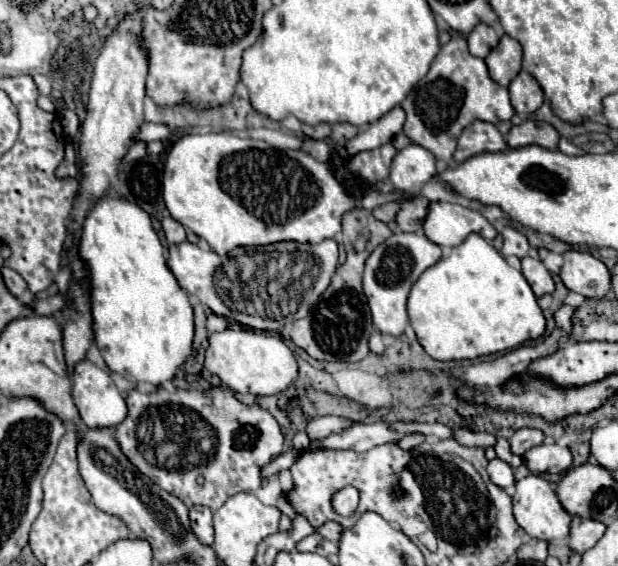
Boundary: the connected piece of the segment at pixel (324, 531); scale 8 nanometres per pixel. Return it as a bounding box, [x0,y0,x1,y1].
[318,522,344,544]

